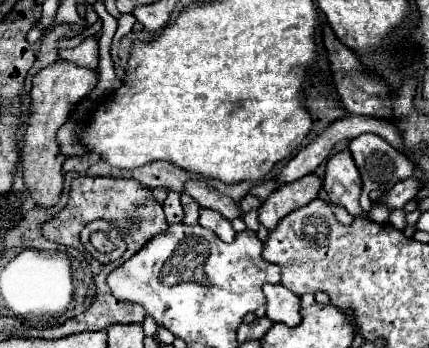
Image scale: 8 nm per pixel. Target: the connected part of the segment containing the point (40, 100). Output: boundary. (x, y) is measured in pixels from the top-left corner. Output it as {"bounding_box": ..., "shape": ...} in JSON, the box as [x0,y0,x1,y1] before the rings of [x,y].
{"bounding_box":[20,61,98,207],"shape":[[[56,61],[50,67],[44,67],[34,77],[34,87],[30,91],[32,97],[32,111],[30,111],[30,123],[26,129],[26,135],[20,143],[22,151],[22,167],[24,167],[24,181],[32,197],[42,207],[52,207],[60,201],[60,193],[64,189],[64,171],[62,165],[66,161],[66,155],[62,155],[60,145],[56,141],[58,129],[70,119],[72,109],[96,87],[98,83],[98,71],[90,67],[80,67],[70,61]]]}

